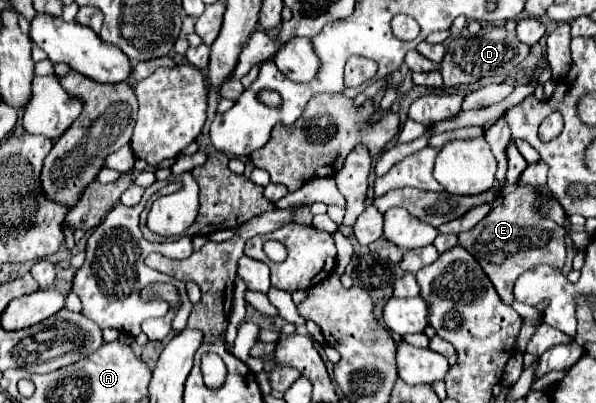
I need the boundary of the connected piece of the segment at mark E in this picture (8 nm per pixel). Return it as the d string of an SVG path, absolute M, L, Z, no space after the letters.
M533 187L513 189L507 193L503 203L495 205L487 217L481 219L481 223L459 235L459 245L479 261L505 303L515 301L513 285L517 277L527 271L527 267L549 265L563 269L565 263L565 229L555 225L551 219L543 219L535 207L537 193Z

